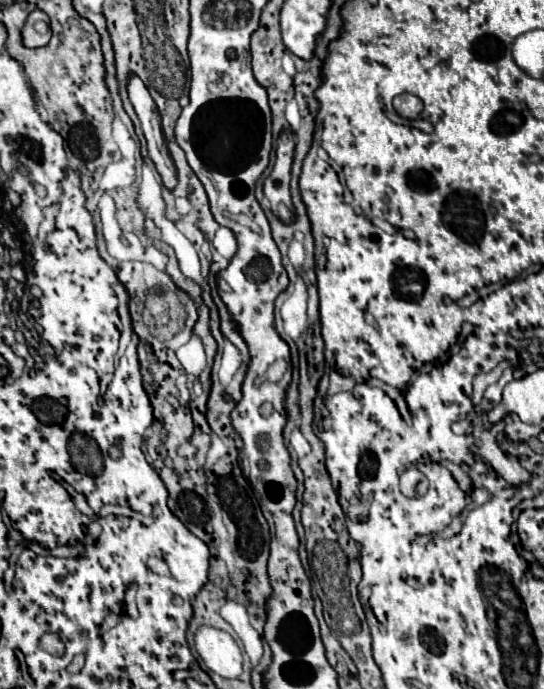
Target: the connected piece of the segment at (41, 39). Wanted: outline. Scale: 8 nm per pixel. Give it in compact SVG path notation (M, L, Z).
M22 34L22 44L26 48L42 48L50 42L50 34Z

